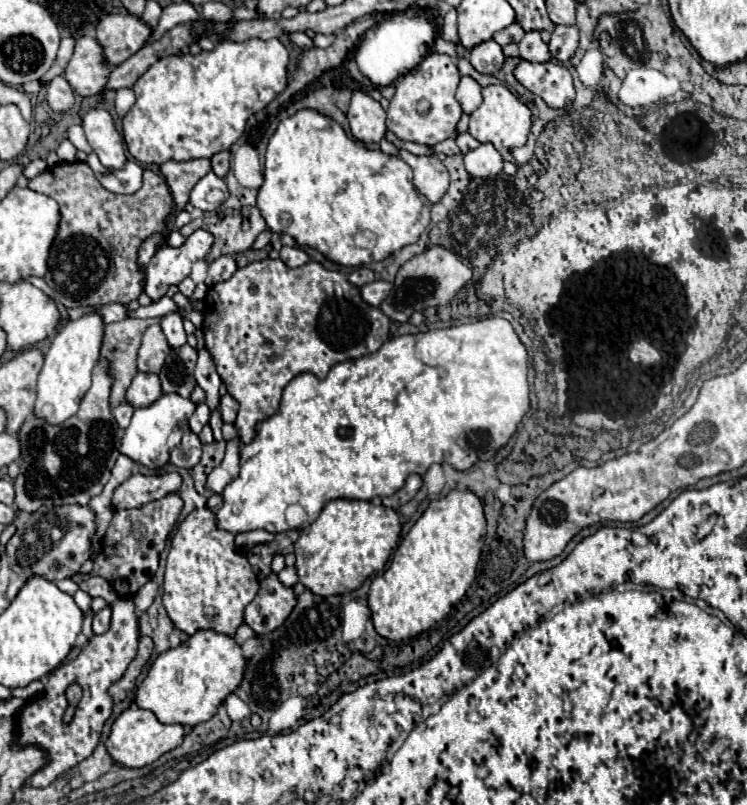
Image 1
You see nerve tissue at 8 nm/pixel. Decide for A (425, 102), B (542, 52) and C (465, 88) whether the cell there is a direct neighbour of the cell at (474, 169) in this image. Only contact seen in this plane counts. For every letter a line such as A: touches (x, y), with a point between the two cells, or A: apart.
A: apart
B: apart
C: apart

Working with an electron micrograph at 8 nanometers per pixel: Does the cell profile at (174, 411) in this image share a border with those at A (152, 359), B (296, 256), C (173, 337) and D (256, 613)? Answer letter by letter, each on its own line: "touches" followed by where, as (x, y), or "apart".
A: apart
B: apart
C: apart
D: apart

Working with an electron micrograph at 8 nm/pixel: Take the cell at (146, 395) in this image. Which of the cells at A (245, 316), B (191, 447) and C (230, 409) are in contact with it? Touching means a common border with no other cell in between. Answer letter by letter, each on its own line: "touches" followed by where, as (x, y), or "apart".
A: apart
B: apart
C: apart

